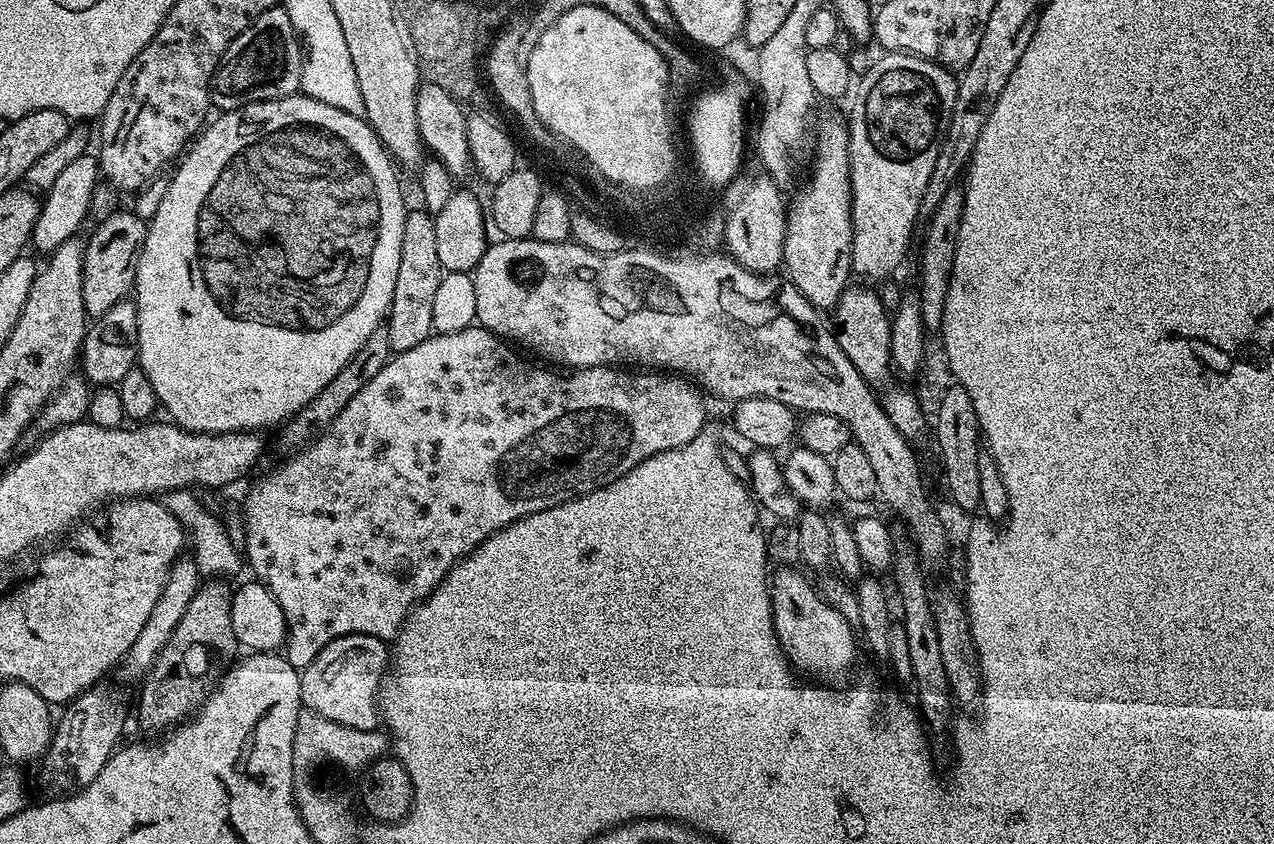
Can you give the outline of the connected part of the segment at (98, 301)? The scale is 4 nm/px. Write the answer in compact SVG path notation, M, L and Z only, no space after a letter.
M117 210L99 221L100 225L92 232L92 237L87 237L84 245L84 289L82 290L82 302L84 311L89 317L95 318L106 314L114 302L125 299L133 291L136 282L136 267L140 261L140 255L144 252L144 243L150 231L149 225L136 215L135 211Z

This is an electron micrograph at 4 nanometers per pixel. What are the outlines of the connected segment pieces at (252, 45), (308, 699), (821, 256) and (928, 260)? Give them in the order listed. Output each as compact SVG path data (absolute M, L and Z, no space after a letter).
M277 6L258 14L230 46L222 54L216 73L212 75L212 87L210 100L217 109L241 108L250 102L262 102L263 100L281 100L283 96L295 96L300 92L300 75L304 69L305 59L302 55L302 41L294 26L290 22L290 14L287 7Z
M344 635L328 642L308 666L301 669L301 705L356 730L375 730L380 724L378 695L390 664L385 641L372 635Z
M843 119L826 121L820 133L815 134L814 159L807 176L808 181L799 185L800 193L790 200L786 208L788 221L782 268L787 279L817 310L832 310L844 289L849 287L848 276L853 275L852 171L848 126Z
M954 186L942 194L942 202L930 214L932 220L924 232L924 241L920 244L920 310L925 329L943 329L946 294L950 286L950 274L954 270L954 254L958 250L958 230L962 222L964 209L963 187Z

